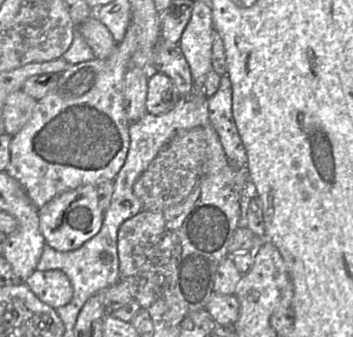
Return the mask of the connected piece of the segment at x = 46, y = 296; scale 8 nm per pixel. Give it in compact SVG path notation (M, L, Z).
M58 269L35 270L24 284L40 301L54 309L67 305L73 297L69 278Z

